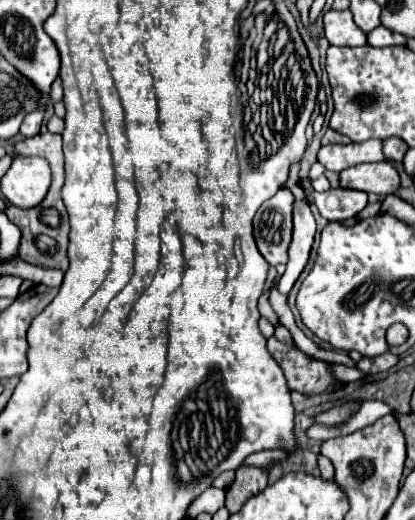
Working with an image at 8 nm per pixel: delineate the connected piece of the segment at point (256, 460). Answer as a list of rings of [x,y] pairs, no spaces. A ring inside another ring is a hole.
[[[259,451],[259,453],[255,453],[255,455],[251,455],[251,457],[247,457],[245,461],[243,461],[243,465],[251,465],[251,467],[263,467],[263,465],[267,465],[269,461],[283,461],[287,457],[287,453],[281,453],[281,451]]]

